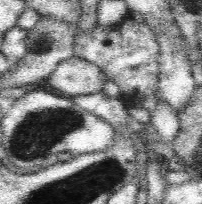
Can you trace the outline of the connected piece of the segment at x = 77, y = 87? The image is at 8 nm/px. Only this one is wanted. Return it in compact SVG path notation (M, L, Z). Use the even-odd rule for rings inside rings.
M75 55L61 61L47 77L51 91L67 98L71 95L87 95L87 93L102 91L107 80L100 67Z

